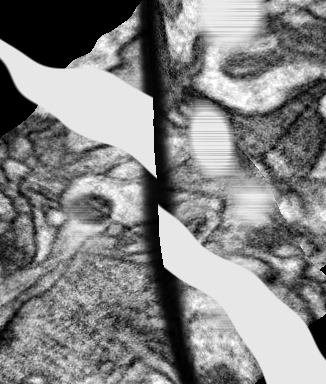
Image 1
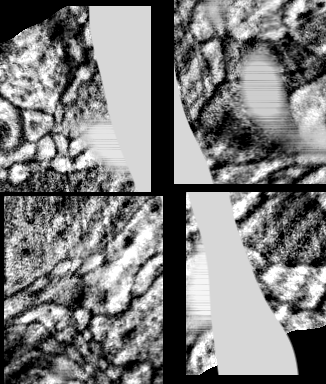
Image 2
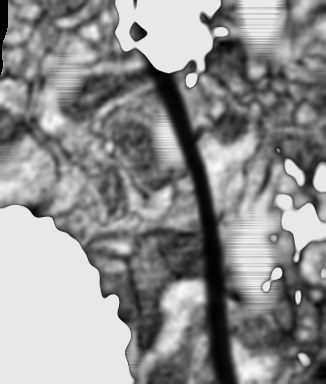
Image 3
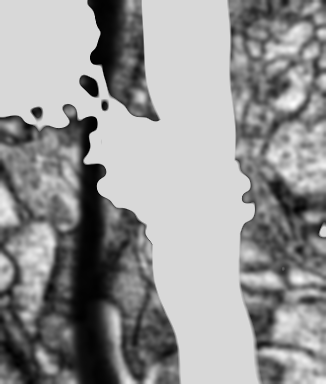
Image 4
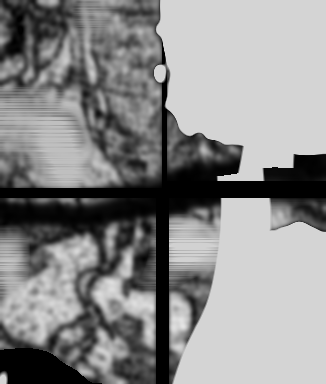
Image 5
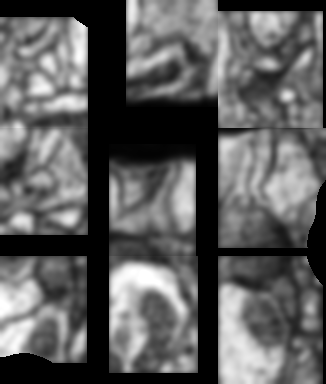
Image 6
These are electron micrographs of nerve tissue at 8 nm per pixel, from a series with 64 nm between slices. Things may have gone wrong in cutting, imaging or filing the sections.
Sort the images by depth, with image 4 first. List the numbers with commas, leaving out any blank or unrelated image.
4, 2, 5, 1, 3, 6

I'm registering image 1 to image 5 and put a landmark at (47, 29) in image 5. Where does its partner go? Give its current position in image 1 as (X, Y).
(13, 254)

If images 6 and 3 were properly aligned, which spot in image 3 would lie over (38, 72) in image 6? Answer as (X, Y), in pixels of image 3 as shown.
(79, 42)

